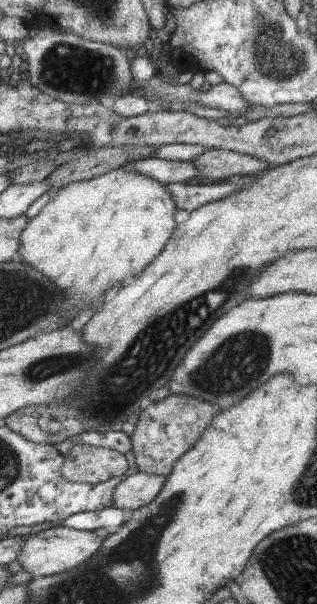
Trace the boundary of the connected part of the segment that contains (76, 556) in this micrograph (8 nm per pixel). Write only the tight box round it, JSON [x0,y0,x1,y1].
[16,526,101,577]

